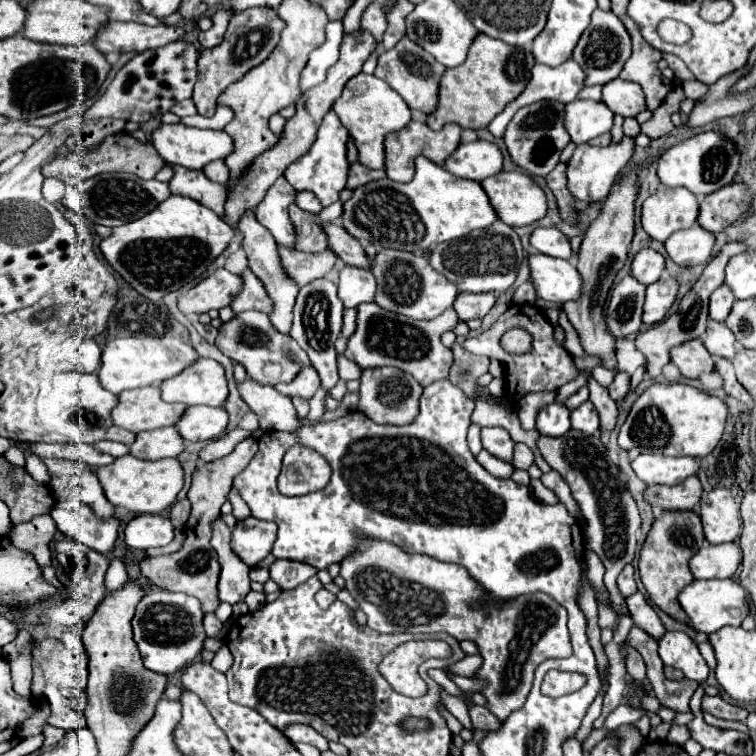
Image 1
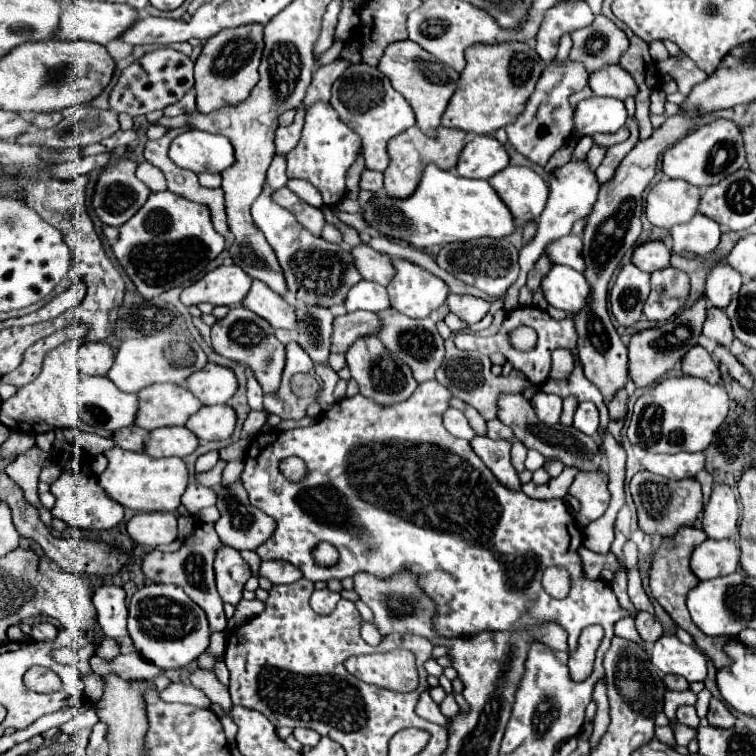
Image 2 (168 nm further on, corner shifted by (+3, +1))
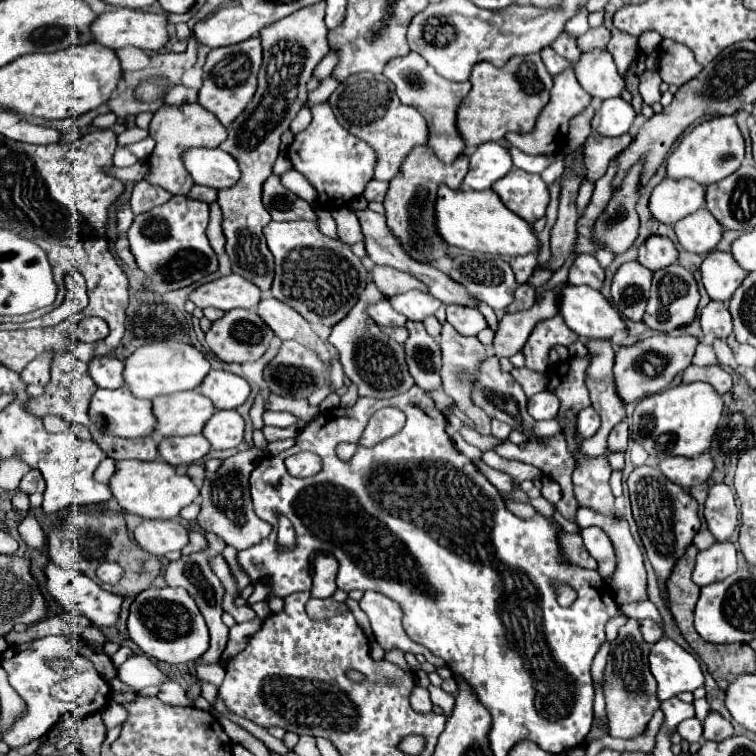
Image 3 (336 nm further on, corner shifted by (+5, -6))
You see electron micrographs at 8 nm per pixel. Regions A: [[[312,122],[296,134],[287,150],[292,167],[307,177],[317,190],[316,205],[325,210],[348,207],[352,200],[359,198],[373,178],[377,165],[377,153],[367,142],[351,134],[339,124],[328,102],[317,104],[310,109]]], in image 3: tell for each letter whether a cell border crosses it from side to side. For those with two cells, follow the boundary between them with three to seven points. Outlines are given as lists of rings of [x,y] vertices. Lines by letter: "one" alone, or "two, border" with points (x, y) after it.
A: one

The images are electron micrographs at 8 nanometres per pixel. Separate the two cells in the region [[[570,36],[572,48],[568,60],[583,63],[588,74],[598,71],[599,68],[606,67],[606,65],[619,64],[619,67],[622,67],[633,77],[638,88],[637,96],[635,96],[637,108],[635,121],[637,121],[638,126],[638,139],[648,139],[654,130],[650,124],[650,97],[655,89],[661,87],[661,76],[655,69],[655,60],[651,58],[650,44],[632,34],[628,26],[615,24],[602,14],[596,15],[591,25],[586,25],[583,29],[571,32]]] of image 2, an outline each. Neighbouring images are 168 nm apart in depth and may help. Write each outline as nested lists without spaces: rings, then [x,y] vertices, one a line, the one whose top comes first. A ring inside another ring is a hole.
[[[602,14],[596,15],[591,25],[571,32],[570,36],[572,48],[568,60],[583,63],[588,74],[606,65],[618,64],[629,44],[621,25]]]
[[[621,25],[621,28],[627,35],[629,44],[618,64],[633,77],[637,84],[635,121],[638,126],[638,139],[644,140],[648,139],[654,130],[650,124],[650,97],[655,89],[661,87],[661,76],[655,69],[655,60],[651,58],[650,44],[632,34],[628,26]]]

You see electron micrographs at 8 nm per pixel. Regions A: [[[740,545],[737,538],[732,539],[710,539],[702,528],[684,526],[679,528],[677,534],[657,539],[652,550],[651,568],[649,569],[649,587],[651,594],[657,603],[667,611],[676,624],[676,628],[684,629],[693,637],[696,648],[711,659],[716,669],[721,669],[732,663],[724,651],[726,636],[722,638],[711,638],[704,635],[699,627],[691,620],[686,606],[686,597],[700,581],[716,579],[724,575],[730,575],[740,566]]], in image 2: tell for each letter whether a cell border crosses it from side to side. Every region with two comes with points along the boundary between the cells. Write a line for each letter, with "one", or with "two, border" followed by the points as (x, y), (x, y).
A: two, border (707, 538), (692, 551), (689, 559), (690, 570), (700, 580)

